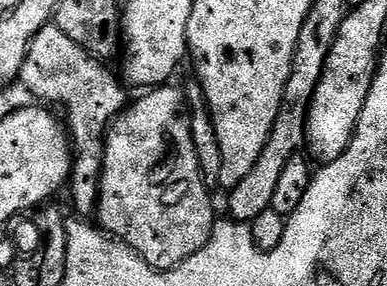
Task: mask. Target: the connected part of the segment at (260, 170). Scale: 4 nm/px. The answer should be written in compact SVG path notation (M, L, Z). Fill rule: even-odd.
M290 76L286 89L282 95L282 105L276 114L276 122L272 126L272 134L260 150L260 158L256 158L256 166L240 178L235 188L229 189L230 212L235 220L253 222L264 210L268 210L274 203L276 185L280 183L280 174L284 174L284 166L292 162L292 158L303 151L306 144L306 119L310 113L310 103L314 97L316 85L298 84L298 76Z

